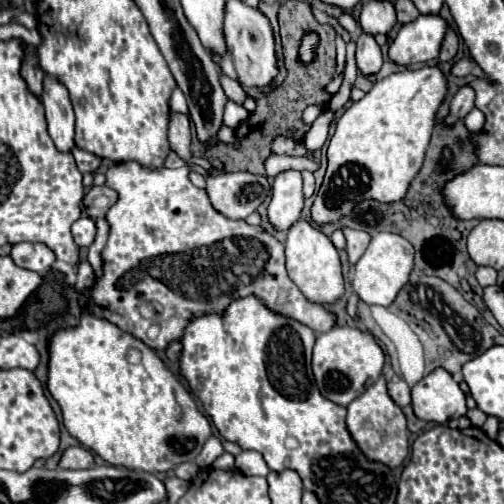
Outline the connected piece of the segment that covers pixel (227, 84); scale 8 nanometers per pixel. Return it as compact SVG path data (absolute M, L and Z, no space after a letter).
M223 74L223 76L219 78L219 82L223 84L223 90L225 90L225 94L227 94L229 100L233 100L233 102L237 102L237 104L243 104L245 92L243 92L243 88L241 88L241 84L239 84L237 80L231 80L229 76Z

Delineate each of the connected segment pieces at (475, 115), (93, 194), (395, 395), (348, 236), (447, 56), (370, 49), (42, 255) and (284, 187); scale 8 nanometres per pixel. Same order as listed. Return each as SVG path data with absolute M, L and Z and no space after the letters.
M473 108L473 110L463 118L465 126L467 126L471 132L477 132L477 130L483 126L483 120L485 120L485 116L483 116L483 112L479 112L477 108Z
M93 186L85 198L83 198L83 204L85 204L85 210L91 218L103 218L107 214L107 210L117 202L119 194L109 188L109 186Z
M401 378L391 380L387 384L387 388L389 388L389 396L395 400L397 406L403 408L403 406L411 404L411 388L405 384L405 380L401 380Z
M343 228L345 240L347 240L347 254L349 254L349 264L355 266L357 260L363 256L365 248L369 246L371 236L367 232L361 230L351 230L351 228Z
M447 30L445 40L443 40L443 44L441 44L441 54L439 54L439 60L441 60L441 62L451 60L451 58L457 54L457 46L459 46L457 34L455 34L453 30Z
M361 34L357 38L357 68L361 70L361 74L365 78L377 74L383 66L383 54L381 54L381 48L377 46L375 38L373 36L367 36L367 34Z
M41 242L15 244L11 250L11 258L17 266L33 270L33 272L43 272L43 270L51 268L51 264L55 262L53 250Z
M287 170L281 172L273 182L273 196L271 204L267 208L269 222L275 230L283 232L289 230L301 216L303 210L303 192L301 192L303 180L301 172Z

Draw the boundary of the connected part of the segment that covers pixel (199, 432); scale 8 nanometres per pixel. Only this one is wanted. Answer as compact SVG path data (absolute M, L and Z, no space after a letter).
M83 314L77 326L55 330L49 338L47 390L61 406L63 424L69 434L113 466L153 474L169 472L181 462L193 462L211 436L209 420L199 412L187 388L175 378L155 350L139 338L119 330L115 324L91 314Z

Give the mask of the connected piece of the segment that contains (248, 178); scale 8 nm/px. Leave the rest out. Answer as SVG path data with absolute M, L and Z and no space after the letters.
M231 172L207 176L207 196L211 206L231 220L245 220L269 196L269 182L265 176L249 172Z

